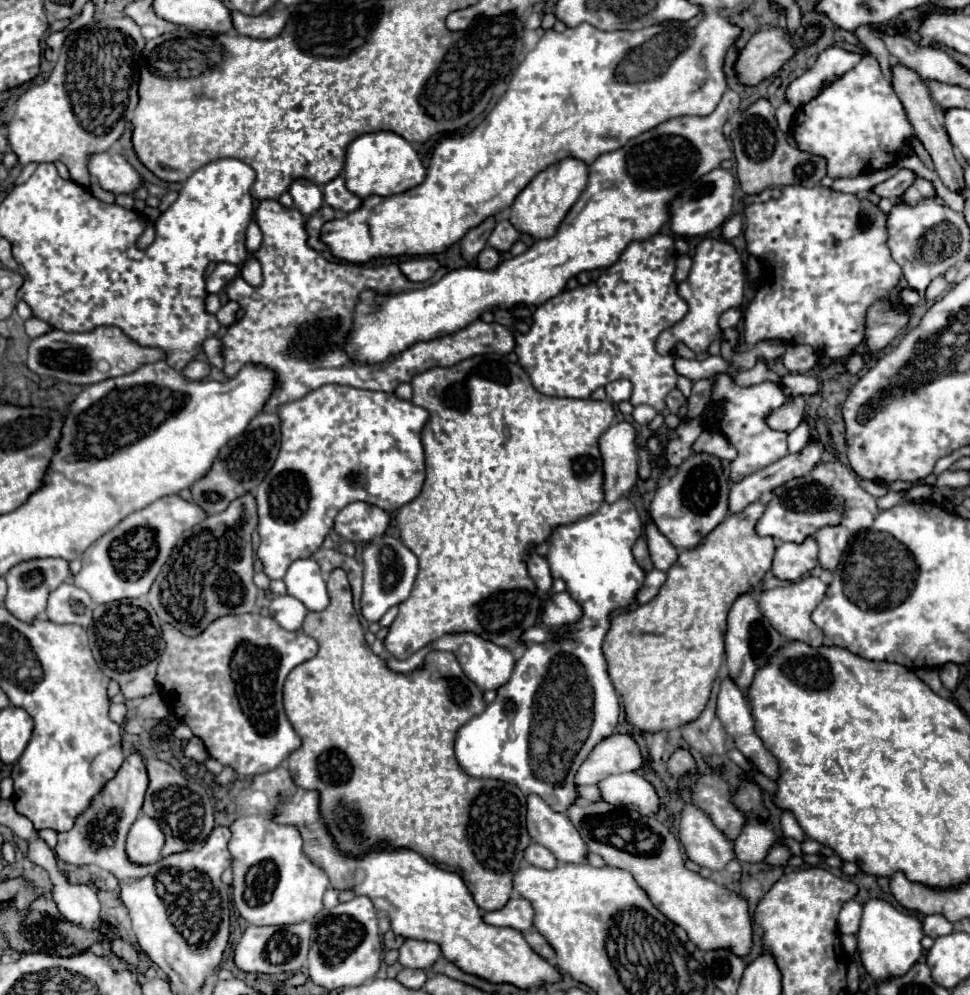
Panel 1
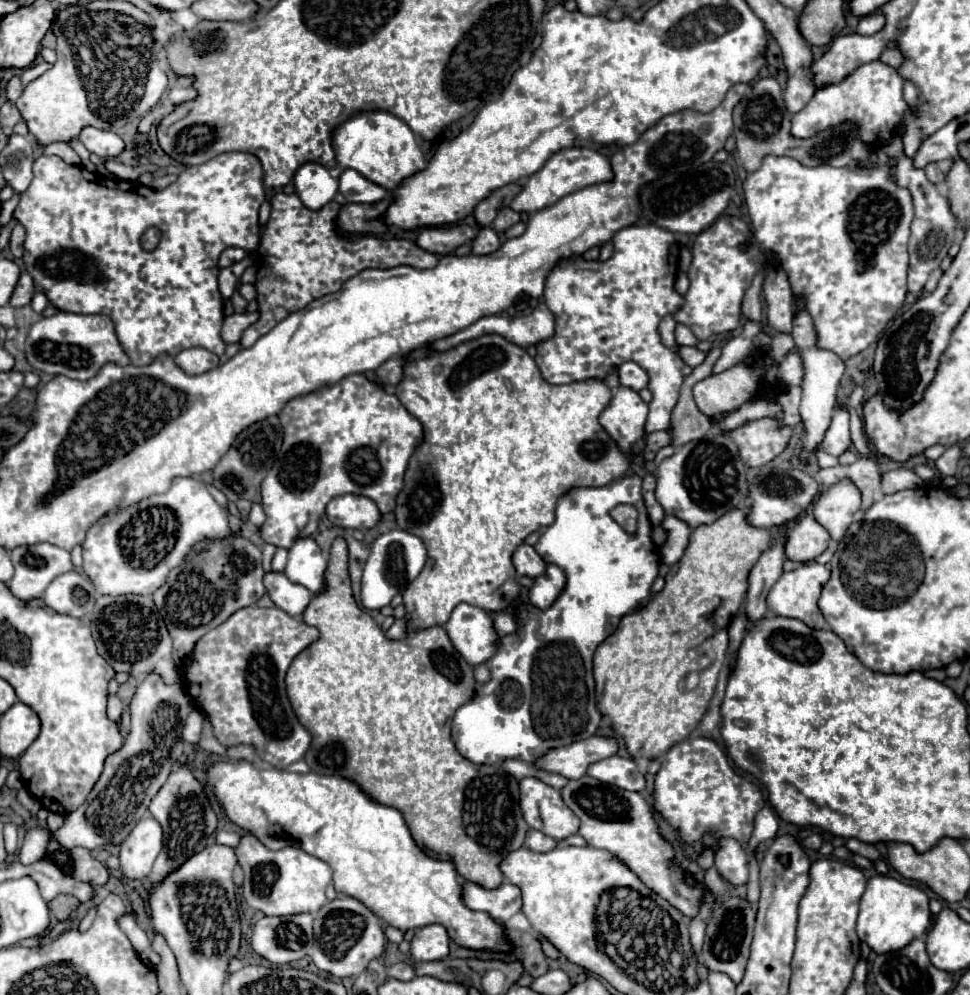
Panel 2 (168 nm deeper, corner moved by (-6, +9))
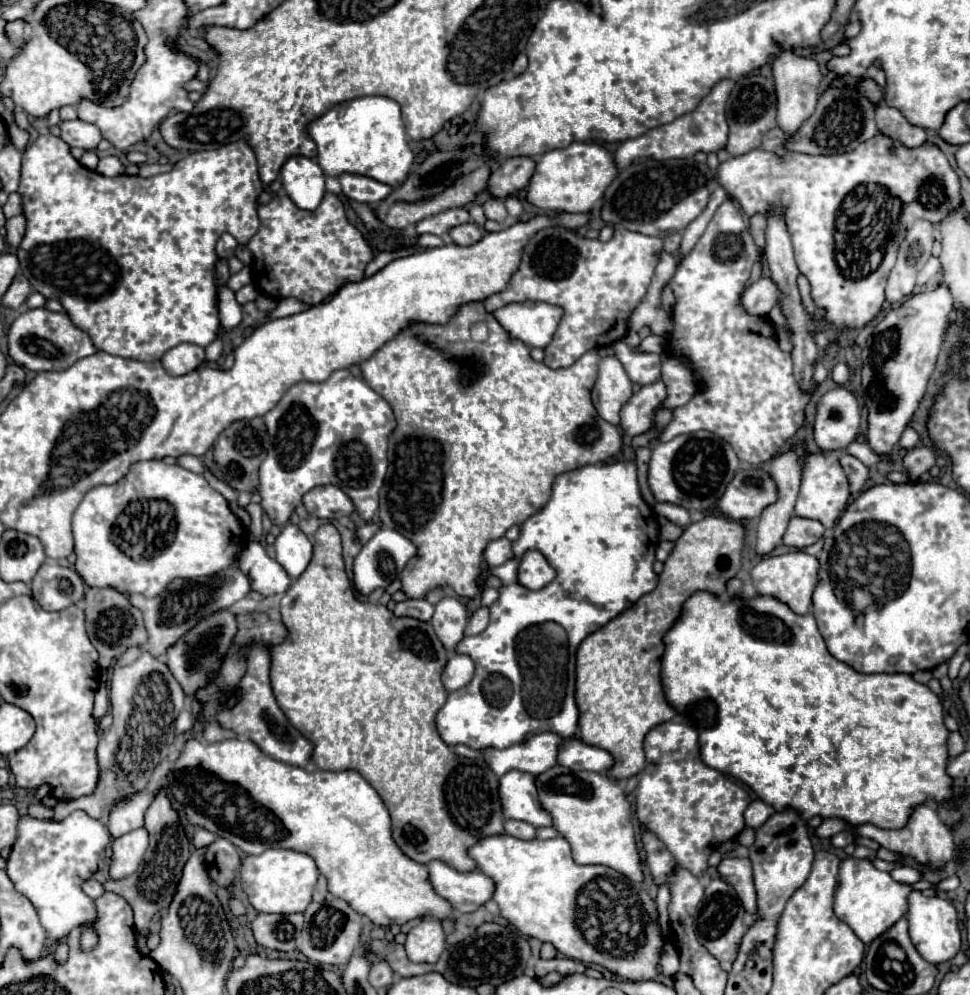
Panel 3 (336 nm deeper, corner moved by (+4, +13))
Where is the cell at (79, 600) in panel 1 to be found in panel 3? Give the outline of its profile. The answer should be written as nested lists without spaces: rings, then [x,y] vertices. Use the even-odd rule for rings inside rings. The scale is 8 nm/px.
[[[43,563],[31,581],[33,599],[47,611],[61,611],[83,599],[85,581],[73,567]]]

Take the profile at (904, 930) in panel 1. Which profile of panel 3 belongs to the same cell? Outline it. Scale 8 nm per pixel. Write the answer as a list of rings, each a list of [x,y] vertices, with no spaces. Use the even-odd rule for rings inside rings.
[[[847,857],[839,865],[839,883],[835,891],[835,915],[847,923],[863,943],[871,943],[883,931],[887,931],[897,919],[907,913],[907,895],[911,889],[929,889],[927,881],[919,881],[913,887],[897,883],[889,873],[875,869],[867,859]]]

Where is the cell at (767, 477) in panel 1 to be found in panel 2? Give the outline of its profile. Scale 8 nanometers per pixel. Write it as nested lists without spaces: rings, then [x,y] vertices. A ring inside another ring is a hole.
[[[837,409],[831,421],[831,427],[827,429],[823,449],[829,455],[841,455],[851,447],[851,437],[849,437],[849,413],[845,409]]]

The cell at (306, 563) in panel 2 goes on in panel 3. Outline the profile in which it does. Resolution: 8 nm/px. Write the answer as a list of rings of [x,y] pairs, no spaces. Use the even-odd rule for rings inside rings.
[[[287,523],[275,539],[275,559],[283,565],[291,579],[297,579],[311,561],[313,545],[309,537],[297,527]]]

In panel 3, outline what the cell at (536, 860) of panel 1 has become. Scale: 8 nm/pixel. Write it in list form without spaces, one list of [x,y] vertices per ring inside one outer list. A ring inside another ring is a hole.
[[[509,819],[509,821],[505,821],[505,833],[513,835],[517,839],[533,839],[535,837],[535,827],[525,823],[525,821]]]

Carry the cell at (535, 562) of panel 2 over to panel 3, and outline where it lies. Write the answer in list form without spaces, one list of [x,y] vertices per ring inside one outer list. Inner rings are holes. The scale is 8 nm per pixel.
[[[499,537],[495,541],[489,541],[483,551],[483,559],[487,561],[489,567],[501,565],[511,557],[513,557],[513,551],[511,551],[511,541],[507,537]]]

